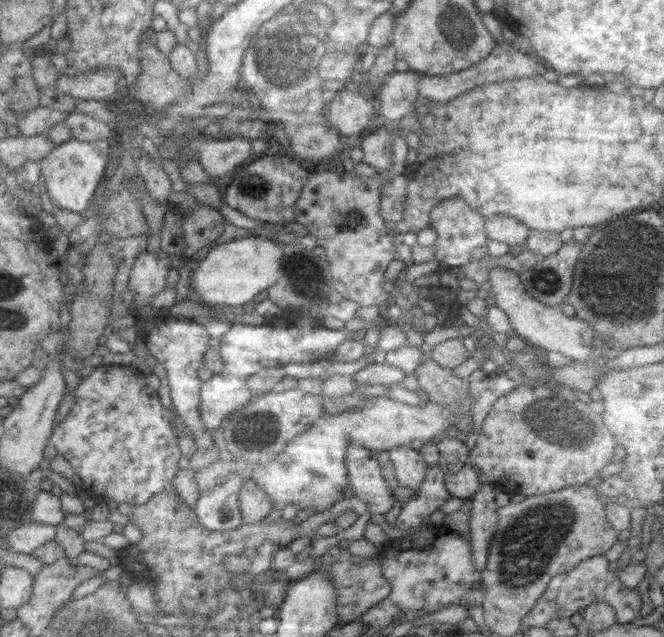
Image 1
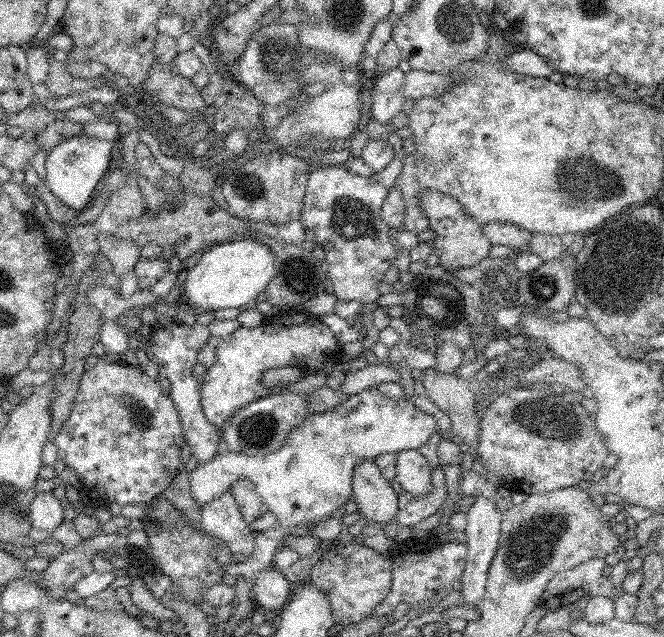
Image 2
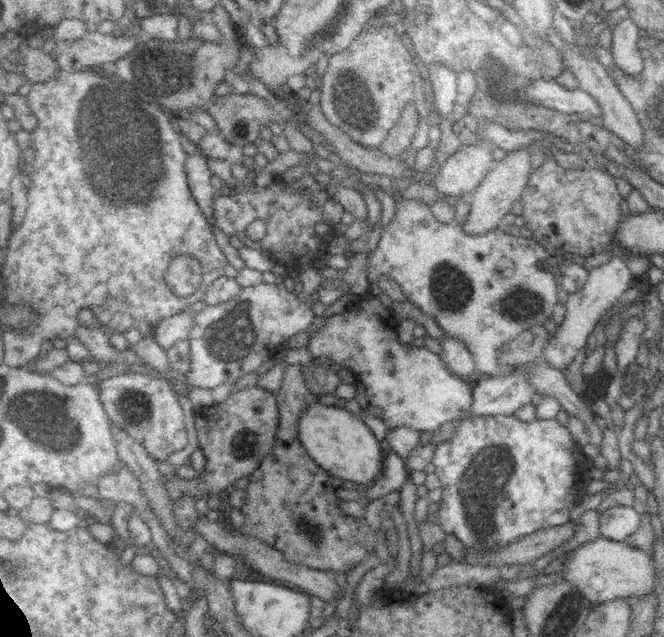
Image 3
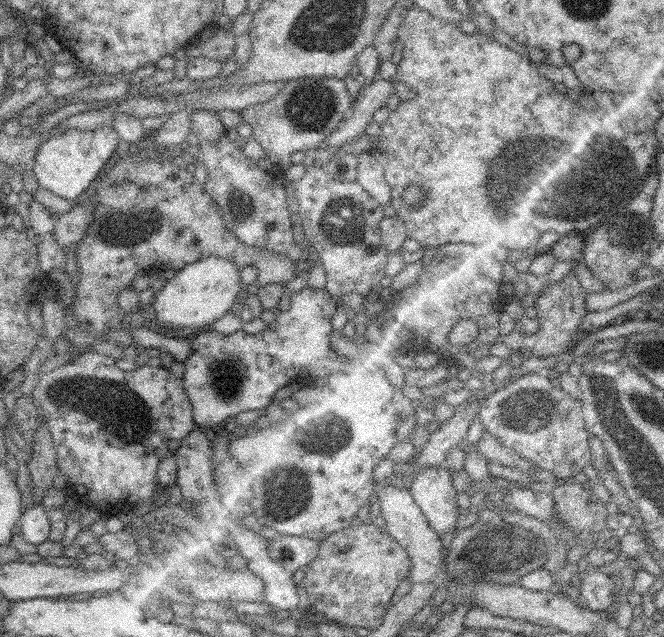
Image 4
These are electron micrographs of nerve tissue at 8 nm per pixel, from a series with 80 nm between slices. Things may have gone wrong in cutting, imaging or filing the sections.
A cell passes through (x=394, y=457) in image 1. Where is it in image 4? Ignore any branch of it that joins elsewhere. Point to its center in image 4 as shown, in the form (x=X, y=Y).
(x=432, y=488)

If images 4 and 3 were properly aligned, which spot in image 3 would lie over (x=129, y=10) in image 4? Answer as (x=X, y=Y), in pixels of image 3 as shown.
(x=106, y=613)

